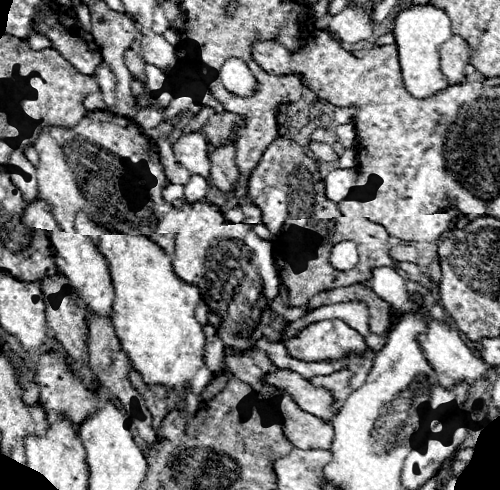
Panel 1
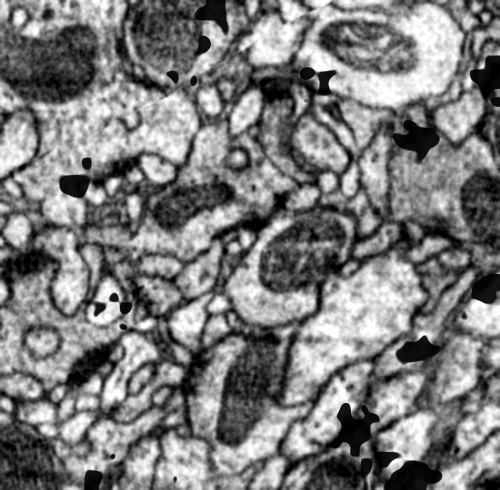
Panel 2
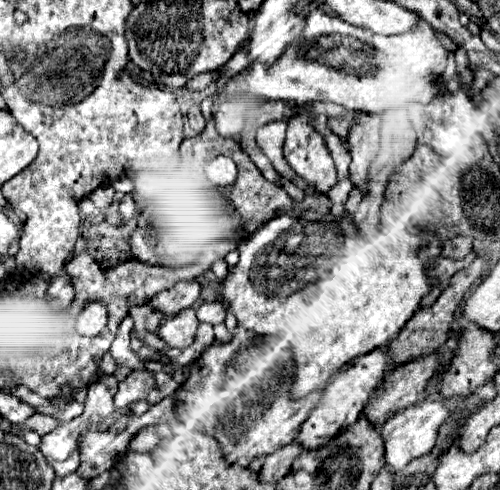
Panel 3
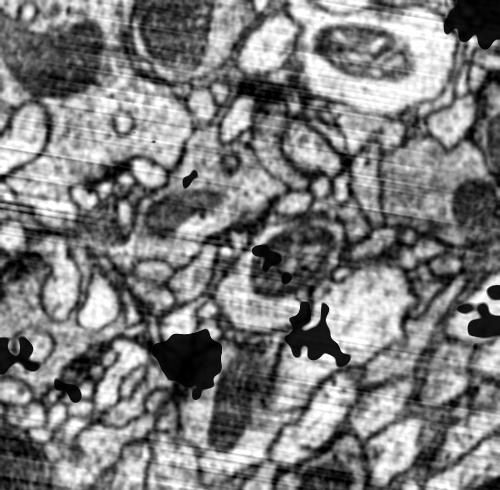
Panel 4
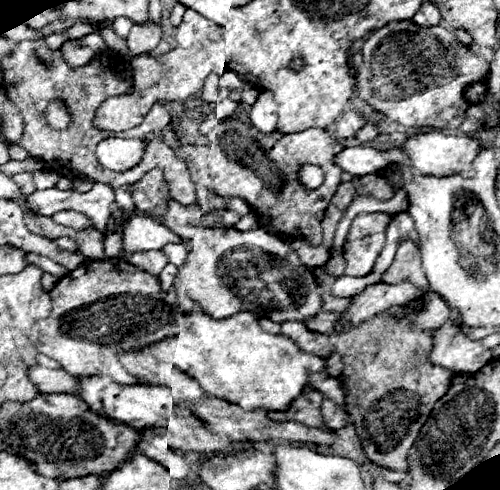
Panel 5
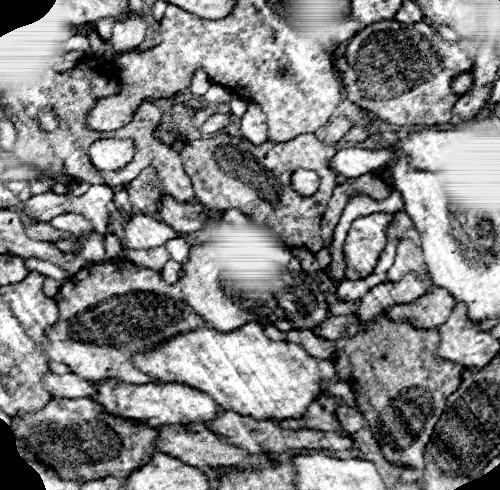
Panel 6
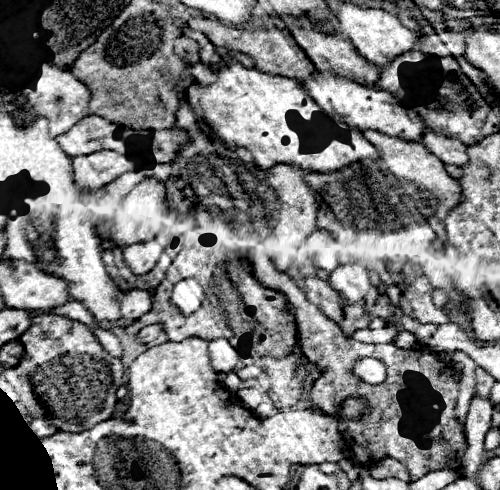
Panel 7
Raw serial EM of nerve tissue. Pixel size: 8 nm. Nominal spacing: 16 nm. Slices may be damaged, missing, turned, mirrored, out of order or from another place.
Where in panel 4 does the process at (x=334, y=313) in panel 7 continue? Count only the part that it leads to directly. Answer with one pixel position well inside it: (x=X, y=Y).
(x=190, y=283)

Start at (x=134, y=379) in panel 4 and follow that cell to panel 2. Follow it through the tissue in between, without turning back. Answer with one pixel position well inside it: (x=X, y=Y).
(x=138, y=381)

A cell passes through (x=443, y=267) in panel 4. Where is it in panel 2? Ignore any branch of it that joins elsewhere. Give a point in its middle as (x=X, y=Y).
(x=459, y=256)

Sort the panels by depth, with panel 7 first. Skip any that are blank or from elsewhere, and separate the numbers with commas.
7, 3, 1, 6, 5, 2, 4

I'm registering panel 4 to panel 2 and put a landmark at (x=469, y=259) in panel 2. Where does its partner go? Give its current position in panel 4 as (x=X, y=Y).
(x=461, y=264)

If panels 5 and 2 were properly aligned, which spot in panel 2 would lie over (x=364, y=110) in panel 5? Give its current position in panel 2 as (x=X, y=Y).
(x=204, y=81)

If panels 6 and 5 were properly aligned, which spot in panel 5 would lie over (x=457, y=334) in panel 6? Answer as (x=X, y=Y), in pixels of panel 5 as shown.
(x=450, y=339)

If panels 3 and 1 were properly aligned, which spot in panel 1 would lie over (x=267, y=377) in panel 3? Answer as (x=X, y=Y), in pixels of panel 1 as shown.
(x=104, y=203)

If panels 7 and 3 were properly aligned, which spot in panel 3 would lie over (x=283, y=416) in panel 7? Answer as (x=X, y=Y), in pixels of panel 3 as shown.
(x=75, y=223)

